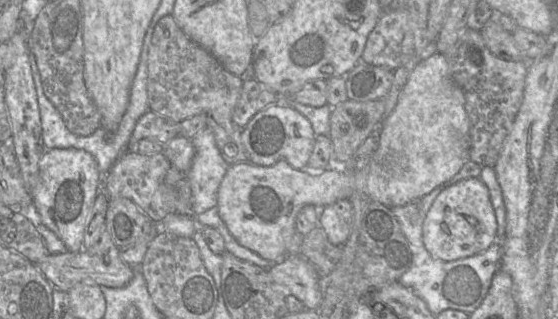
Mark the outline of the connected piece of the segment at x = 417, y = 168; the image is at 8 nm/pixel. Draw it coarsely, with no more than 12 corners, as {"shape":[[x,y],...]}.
{"shape":[[437,52],[361,170],[229,166],[219,217],[273,264],[304,206],[417,201],[470,160],[464,93]]}

